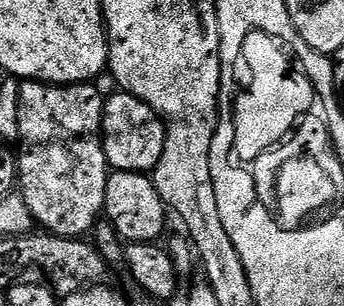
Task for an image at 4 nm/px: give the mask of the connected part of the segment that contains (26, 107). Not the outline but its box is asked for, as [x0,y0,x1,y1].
[18,81,110,238]

